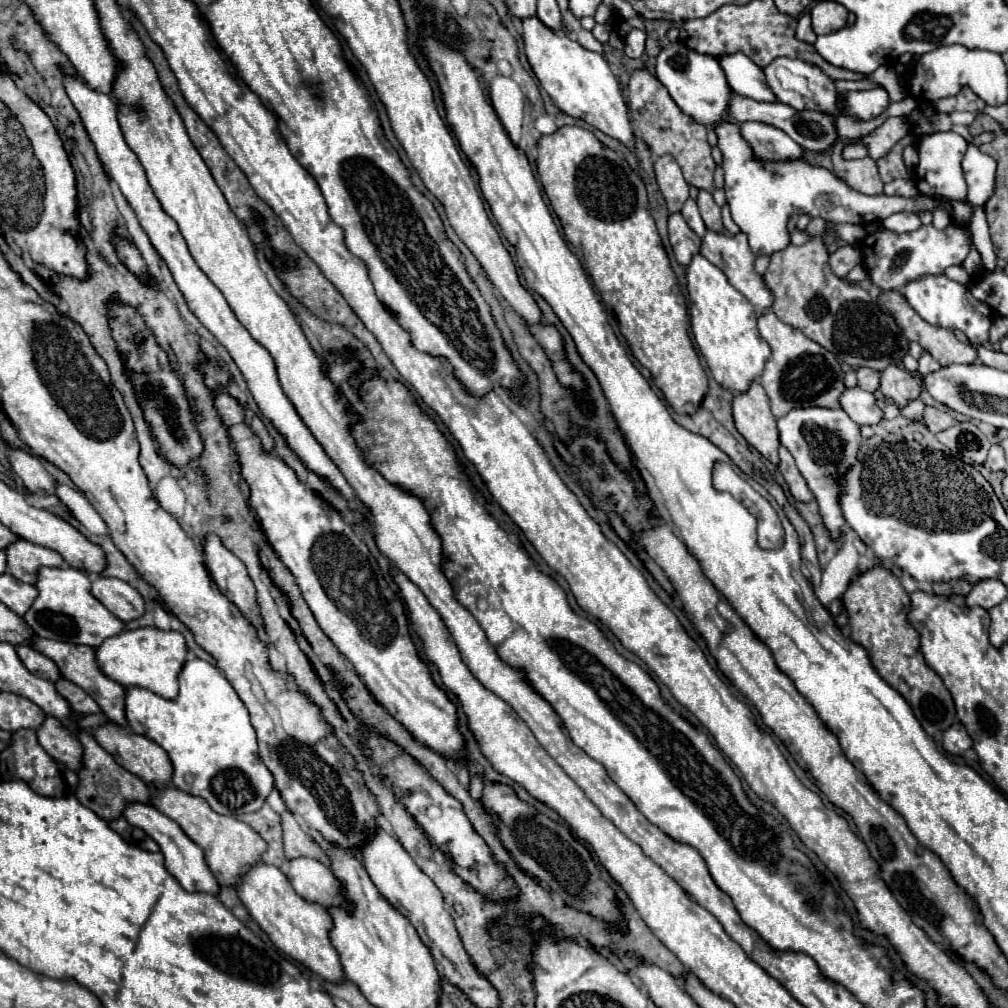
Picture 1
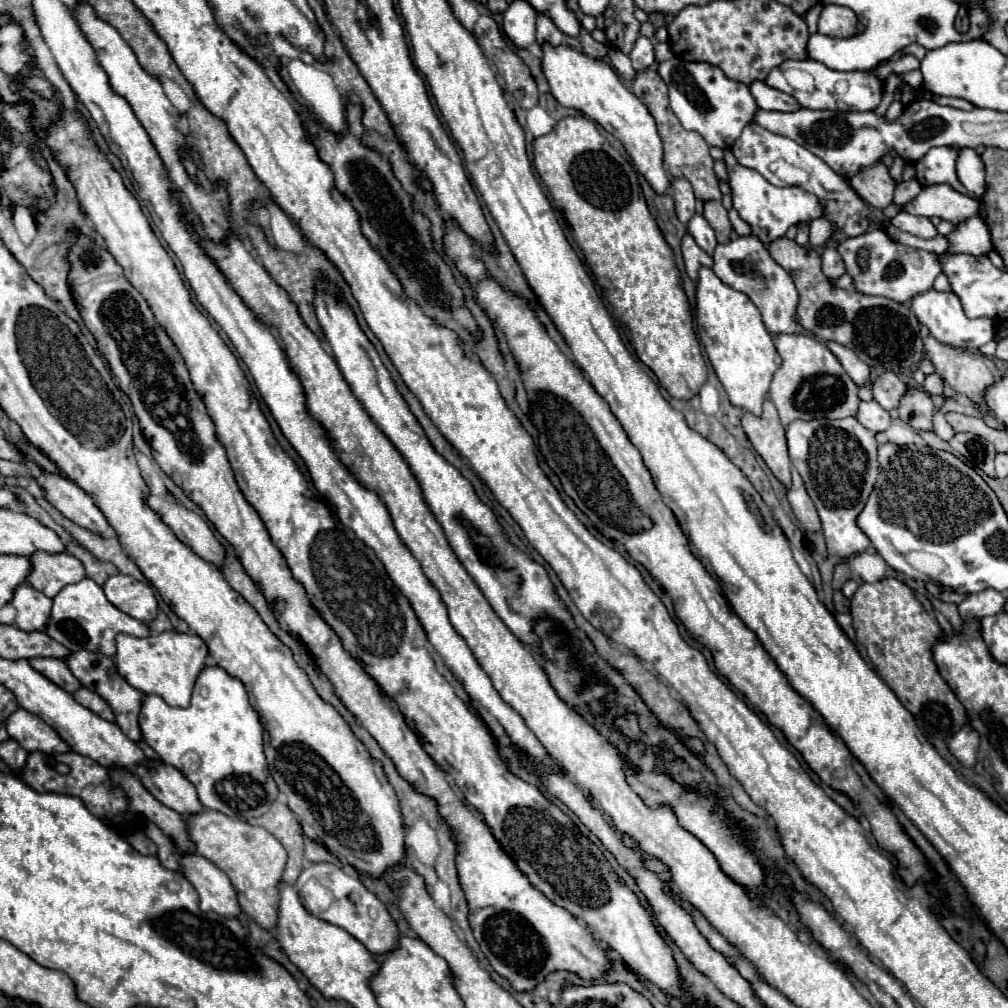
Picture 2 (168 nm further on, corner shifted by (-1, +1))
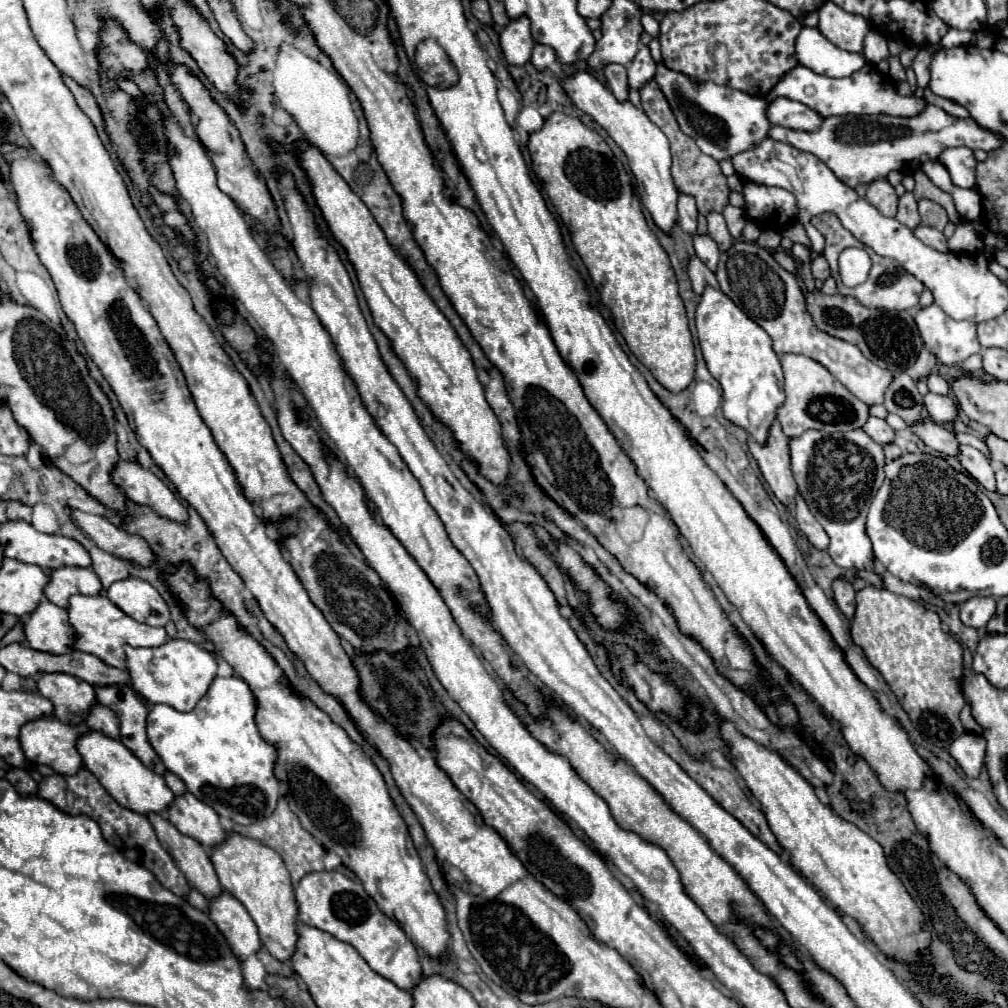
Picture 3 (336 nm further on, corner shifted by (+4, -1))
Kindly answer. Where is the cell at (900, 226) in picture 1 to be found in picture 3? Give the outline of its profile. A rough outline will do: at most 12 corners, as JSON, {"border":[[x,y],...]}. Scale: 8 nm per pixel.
{"border":[[919,224],[913,230],[923,244],[947,252],[939,230]]}

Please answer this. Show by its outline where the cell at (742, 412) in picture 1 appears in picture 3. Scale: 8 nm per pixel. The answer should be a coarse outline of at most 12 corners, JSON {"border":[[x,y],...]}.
{"border":[[771,424],[767,444],[749,440],[769,488],[793,510],[797,484],[787,436]]}

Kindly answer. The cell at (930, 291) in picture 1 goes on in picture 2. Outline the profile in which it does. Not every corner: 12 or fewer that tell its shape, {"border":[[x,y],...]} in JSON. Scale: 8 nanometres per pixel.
{"border":[[952,292],[912,298],[912,312],[938,342],[976,352],[994,322],[966,318]]}

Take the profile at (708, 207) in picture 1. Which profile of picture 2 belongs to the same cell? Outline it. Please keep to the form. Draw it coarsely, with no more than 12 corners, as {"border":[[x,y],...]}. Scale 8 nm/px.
{"border":[[722,202],[704,204],[704,218],[718,242],[726,244],[732,224]]}

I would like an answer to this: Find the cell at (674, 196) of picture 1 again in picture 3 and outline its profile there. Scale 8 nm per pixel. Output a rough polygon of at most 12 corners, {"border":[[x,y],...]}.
{"border":[[679,194],[677,224],[683,232],[697,230],[695,198]]}

